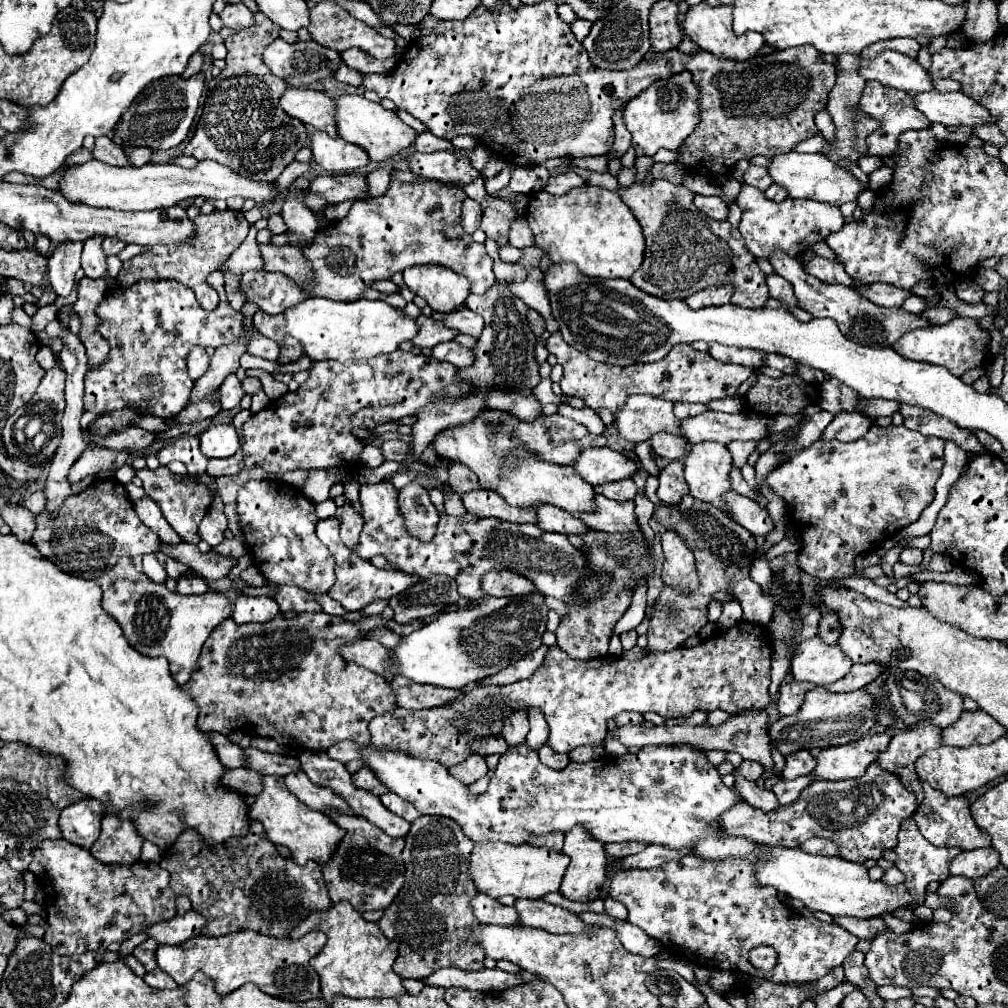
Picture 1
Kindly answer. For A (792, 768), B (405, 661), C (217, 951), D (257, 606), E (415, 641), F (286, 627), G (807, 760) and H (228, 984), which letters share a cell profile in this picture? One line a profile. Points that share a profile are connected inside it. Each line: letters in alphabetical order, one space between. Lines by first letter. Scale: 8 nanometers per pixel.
A G
B E
C H
D
F

